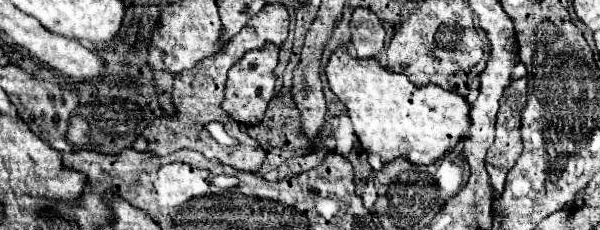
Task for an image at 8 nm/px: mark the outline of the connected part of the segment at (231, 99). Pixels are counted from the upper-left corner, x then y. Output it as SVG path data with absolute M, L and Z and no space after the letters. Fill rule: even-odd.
M265 43L261 49L247 51L241 57L241 61L229 69L227 81L225 81L225 99L221 107L233 121L247 125L247 127L261 123L267 111L267 105L273 97L273 89L275 89L273 69L277 65L277 55L279 55L279 47L273 43Z

